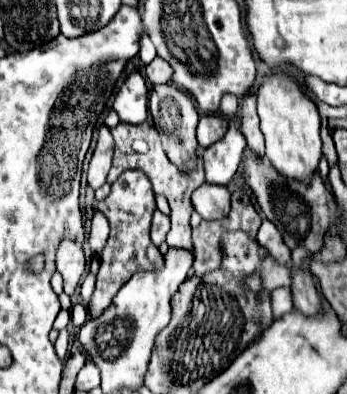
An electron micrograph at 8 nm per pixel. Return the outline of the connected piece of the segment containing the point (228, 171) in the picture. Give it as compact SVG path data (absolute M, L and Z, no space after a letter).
M237 123L229 125L227 135L221 141L217 141L215 145L207 147L203 153L205 181L225 187L235 177L245 147L247 147L247 143L245 143L245 137L239 131Z

